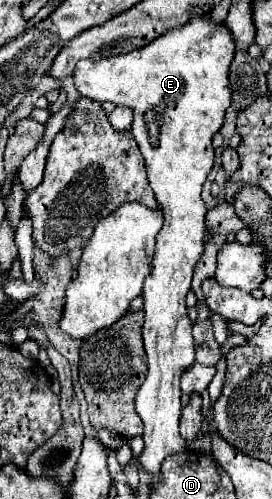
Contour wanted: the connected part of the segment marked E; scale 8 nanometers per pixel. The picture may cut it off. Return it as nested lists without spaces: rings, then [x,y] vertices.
[[[197,16],[195,20],[191,20],[191,24],[175,28],[167,32],[165,36],[159,36],[151,44],[139,50],[133,50],[129,54],[119,54],[115,58],[105,58],[99,62],[79,60],[73,72],[73,82],[81,96],[91,98],[95,102],[113,102],[117,106],[129,106],[131,110],[135,110],[135,120],[133,120],[131,130],[137,130],[133,132],[133,136],[145,158],[151,188],[165,216],[165,224],[161,232],[157,234],[153,272],[145,278],[145,284],[143,284],[143,298],[145,298],[143,342],[145,342],[149,372],[135,396],[135,410],[141,416],[143,426],[145,426],[143,430],[145,448],[139,460],[141,460],[143,470],[151,476],[159,474],[161,464],[167,456],[175,452],[183,452],[183,448],[187,448],[185,440],[179,434],[179,416],[181,416],[179,378],[181,378],[181,372],[195,362],[195,348],[193,348],[193,336],[191,336],[191,320],[185,308],[185,296],[191,290],[193,268],[199,262],[199,256],[203,254],[207,206],[201,200],[201,186],[207,180],[207,174],[215,158],[211,136],[221,128],[225,110],[231,104],[227,72],[229,72],[229,64],[233,56],[235,56],[235,42],[229,30],[223,24],[211,22],[209,16]]]

